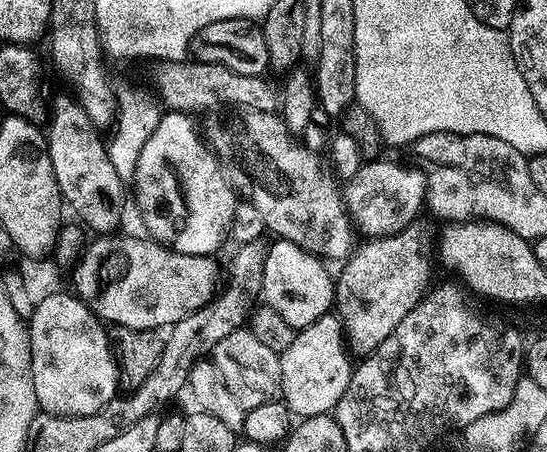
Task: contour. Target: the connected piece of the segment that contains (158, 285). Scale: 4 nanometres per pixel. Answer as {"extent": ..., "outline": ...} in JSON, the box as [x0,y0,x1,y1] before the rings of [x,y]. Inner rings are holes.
{"extent":[73,237,220,331],"outline":[[[95,237],[92,243],[90,240],[73,267],[74,294],[104,324],[138,331],[170,329],[189,313],[210,303],[220,290],[215,255],[182,255],[150,237],[111,238],[115,237]]]}

